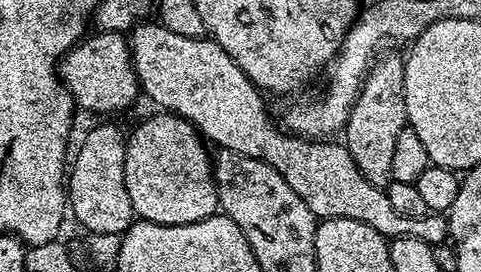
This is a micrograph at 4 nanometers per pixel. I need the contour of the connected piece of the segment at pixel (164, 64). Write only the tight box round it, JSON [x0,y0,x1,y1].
[129,19,449,247]

